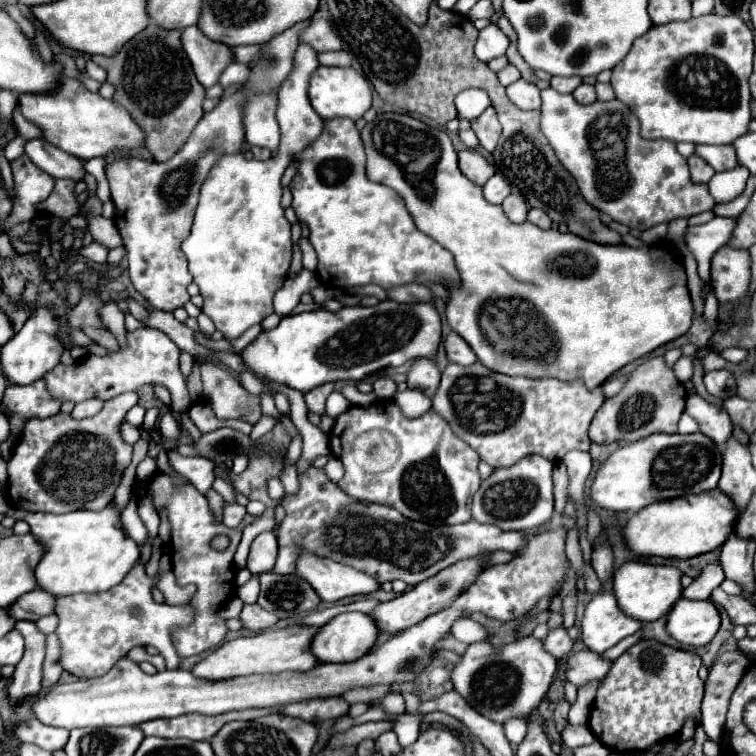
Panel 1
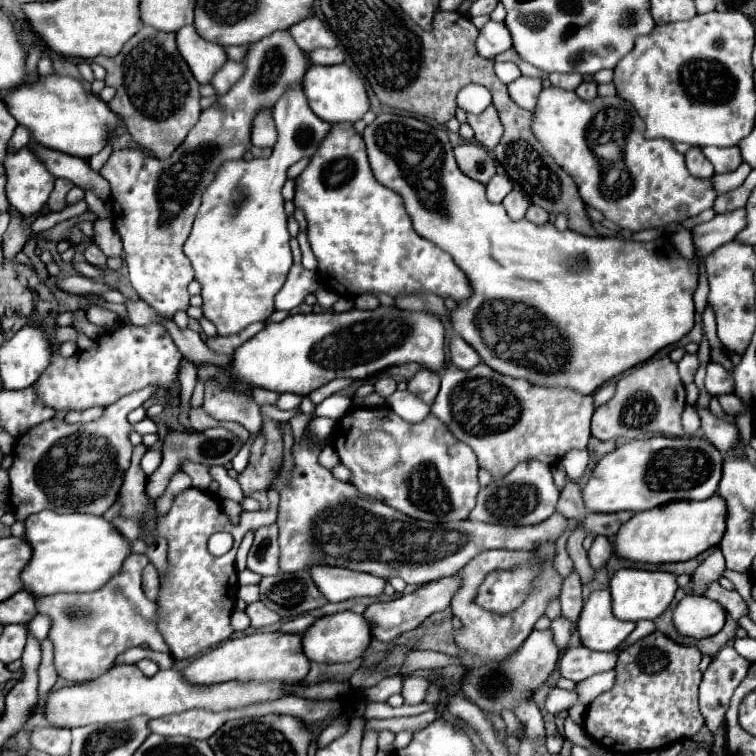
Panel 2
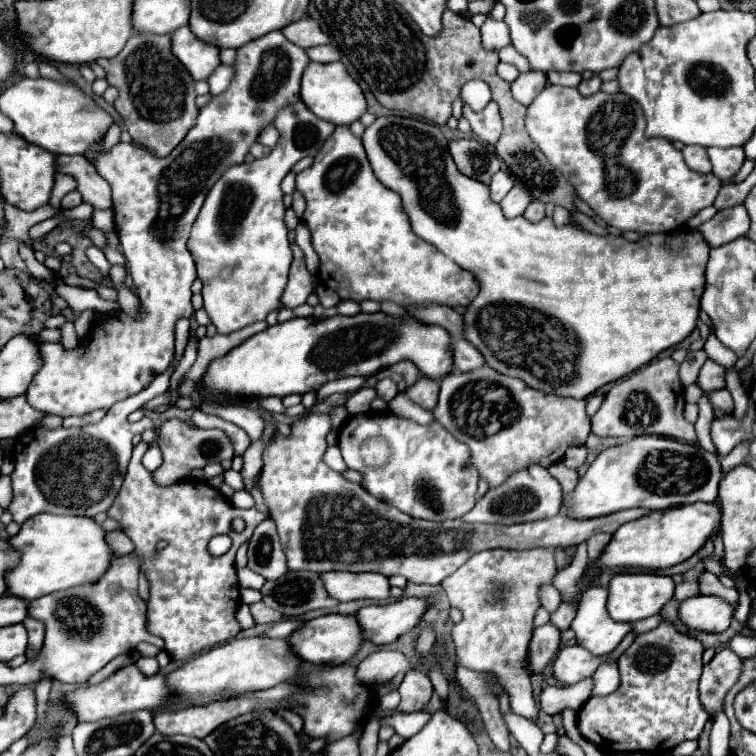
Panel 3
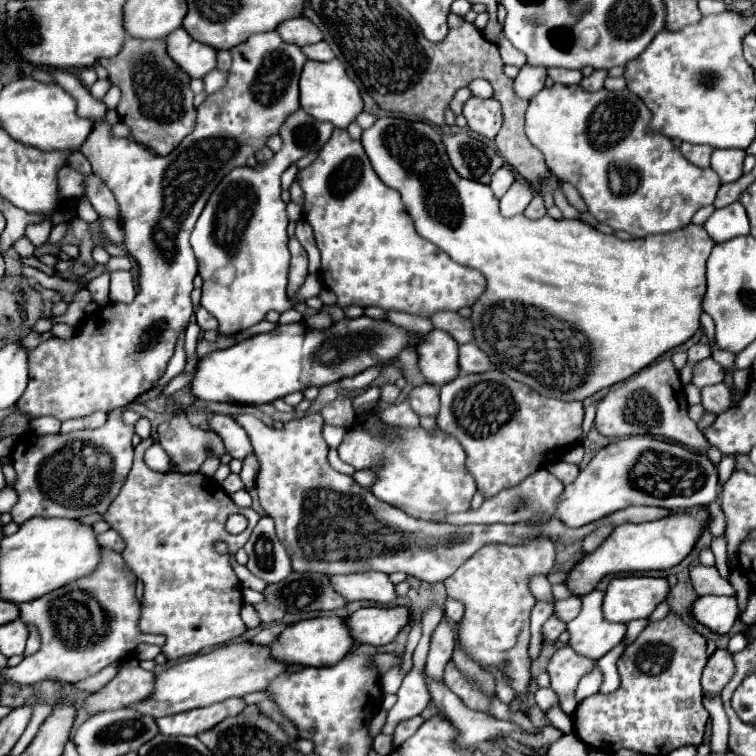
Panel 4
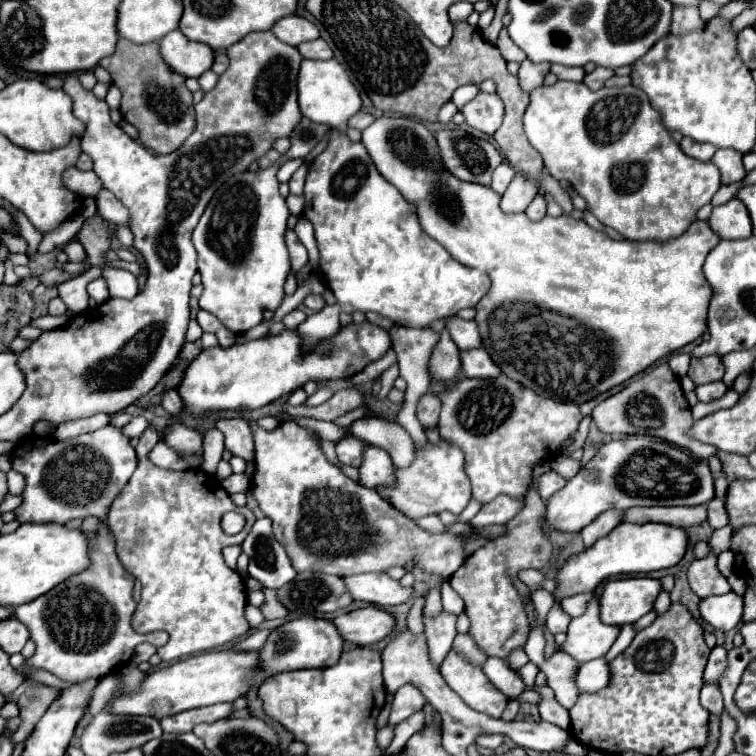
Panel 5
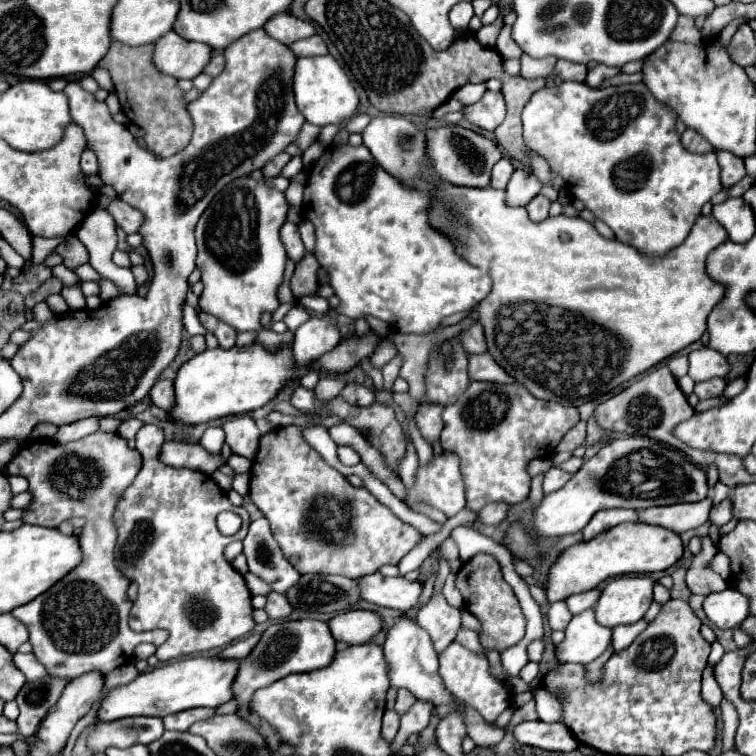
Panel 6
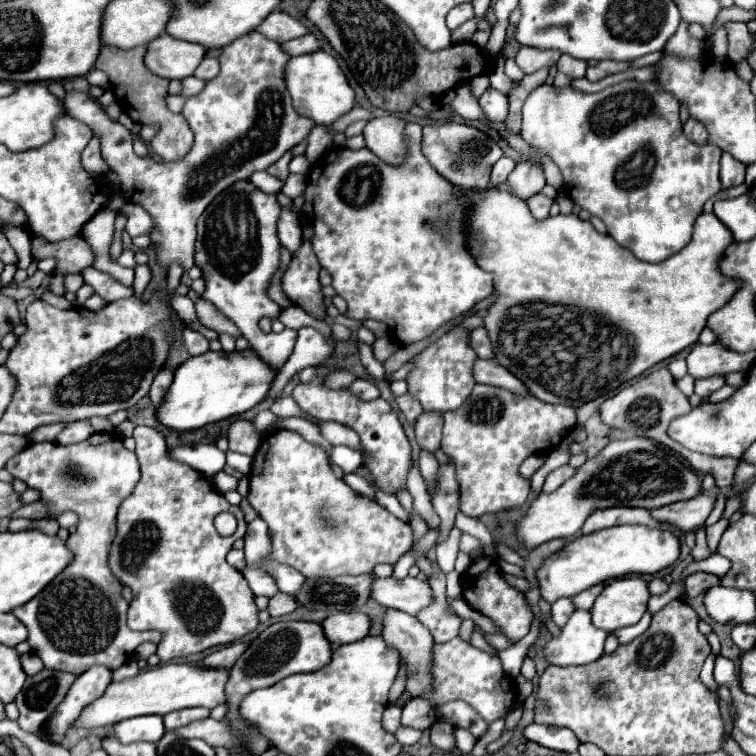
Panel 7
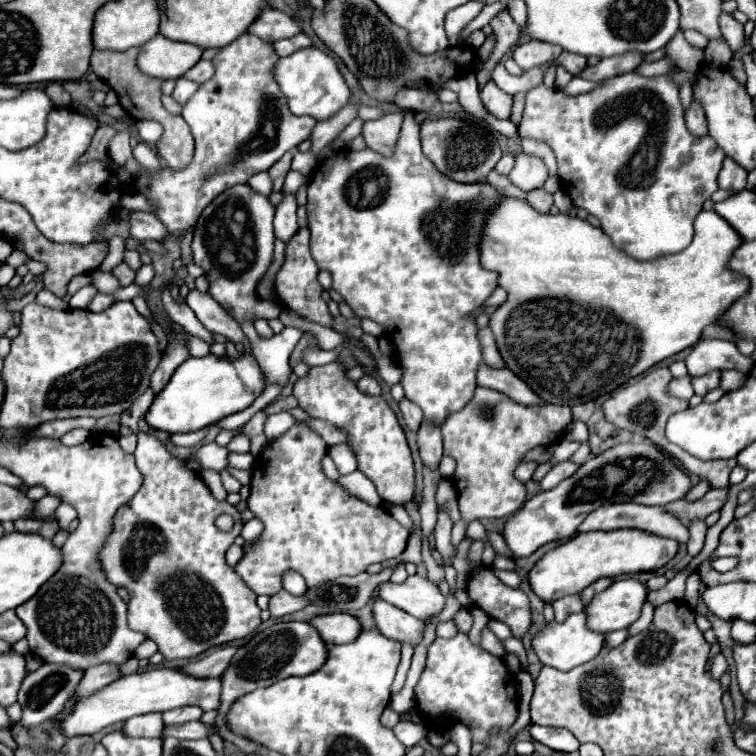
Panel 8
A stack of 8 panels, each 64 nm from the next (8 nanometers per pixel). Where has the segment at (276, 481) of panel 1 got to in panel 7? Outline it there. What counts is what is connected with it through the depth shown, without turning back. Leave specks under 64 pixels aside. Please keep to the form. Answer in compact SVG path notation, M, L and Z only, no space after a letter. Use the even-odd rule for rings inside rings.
M136 426L136 430L134 430L134 440L136 440L136 454L138 454L138 460L140 460L140 472L142 472L142 476L140 476L136 488L132 490L132 494L130 494L130 496L120 504L120 508L118 508L118 516L116 516L118 534L116 534L116 540L114 540L112 550L110 550L110 568L112 568L112 572L116 574L116 578L118 578L124 586L130 586L132 592L134 592L134 600L132 600L132 604L130 604L130 608L128 608L128 626L130 626L132 630L160 630L160 632L164 634L162 642L158 644L158 652L156 652L158 658L160 658L162 662L168 662L168 660L174 660L174 658L184 658L184 656L190 656L190 654L198 654L198 652L204 652L204 650L214 648L214 646L232 644L234 640L238 640L238 638L242 638L242 636L254 632L256 626L258 626L258 608L256 608L256 604L254 604L254 594L252 594L252 590L248 588L244 576L242 576L236 568L232 568L232 566L226 562L226 554L228 554L228 550L232 548L234 540L238 540L238 538L242 538L242 536L246 534L246 522L244 522L244 514L242 514L240 506L228 504L228 500L214 488L214 484L210 484L210 478L204 476L202 472L198 472L198 470L194 470L194 468L190 468L190 466L186 466L186 464L180 464L180 462L170 460L168 454L166 454L164 436L162 436L156 428ZM220 512L232 512L234 516L236 516L236 514L242 514L242 516L238 518L238 530L236 530L238 536L236 536L236 534L232 534L232 536L222 536L222 538L216 538L216 542L214 542L214 536L218 534L216 528L214 528L214 518L216 518L216 514L220 514Z

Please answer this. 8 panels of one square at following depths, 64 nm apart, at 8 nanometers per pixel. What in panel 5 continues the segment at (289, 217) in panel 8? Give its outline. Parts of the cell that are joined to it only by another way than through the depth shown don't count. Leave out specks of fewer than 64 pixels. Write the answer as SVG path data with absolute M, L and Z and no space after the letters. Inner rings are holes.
M294 230L286 232L286 246L288 246L288 252L290 252L290 260L292 260L292 272L294 272L294 276L298 276L298 272L308 264L308 252L300 244Z

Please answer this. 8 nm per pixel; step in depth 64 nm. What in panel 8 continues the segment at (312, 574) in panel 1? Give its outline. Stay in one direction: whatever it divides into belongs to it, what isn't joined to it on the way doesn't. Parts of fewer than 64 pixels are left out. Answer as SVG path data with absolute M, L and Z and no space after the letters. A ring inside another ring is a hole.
M418 574L408 576L404 584L392 584L390 580L382 582L378 586L378 598L420 620L434 616L444 608L440 590L428 578Z

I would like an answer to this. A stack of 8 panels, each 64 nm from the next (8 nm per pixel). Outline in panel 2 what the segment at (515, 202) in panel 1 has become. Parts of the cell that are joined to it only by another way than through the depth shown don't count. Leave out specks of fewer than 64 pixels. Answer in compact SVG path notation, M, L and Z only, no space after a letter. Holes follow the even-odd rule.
M512 190L504 200L502 200L502 206L506 208L506 214L512 218L512 220L522 220L530 202L526 198L524 192L520 190Z

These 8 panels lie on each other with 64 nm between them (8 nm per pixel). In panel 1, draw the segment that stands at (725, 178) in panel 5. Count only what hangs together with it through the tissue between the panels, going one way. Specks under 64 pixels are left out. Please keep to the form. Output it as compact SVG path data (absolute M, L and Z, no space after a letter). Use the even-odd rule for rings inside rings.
M726 144L726 146L696 146L696 156L700 156L704 162L708 162L716 172L732 170L738 166L736 152L730 144Z

